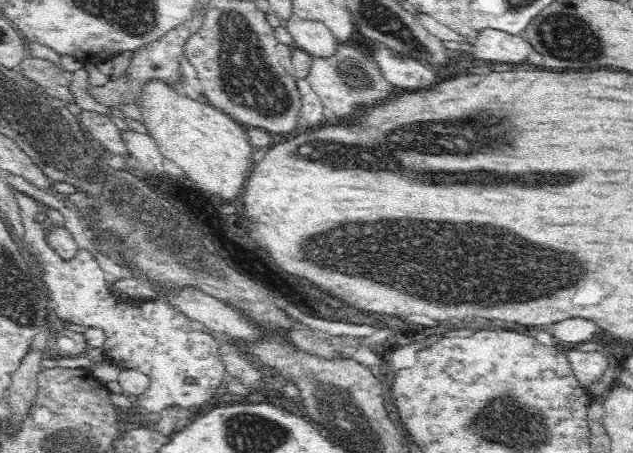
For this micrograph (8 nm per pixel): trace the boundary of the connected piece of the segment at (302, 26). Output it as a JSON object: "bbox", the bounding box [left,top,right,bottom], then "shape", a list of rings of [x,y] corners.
{"bbox":[283,18,339,58],"shape":[[[291,18],[283,24],[293,36],[293,46],[311,57],[330,58],[336,52],[339,41],[323,22]]]}

